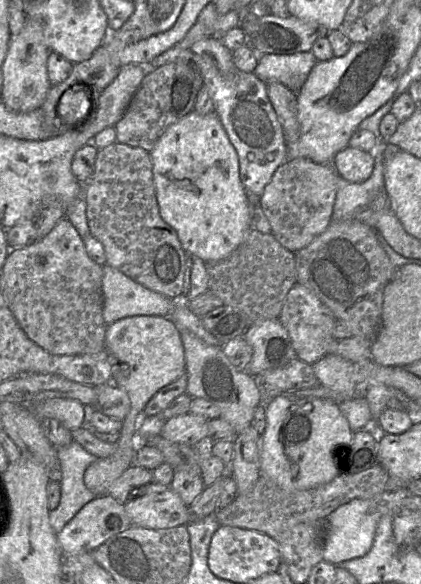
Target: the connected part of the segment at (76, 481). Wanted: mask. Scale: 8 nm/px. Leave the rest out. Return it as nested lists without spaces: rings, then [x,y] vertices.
[[[74,440],[56,448],[61,466],[61,497],[58,506],[49,511],[49,522],[59,533],[84,505],[96,497],[84,484],[83,477],[87,467],[98,458]]]

